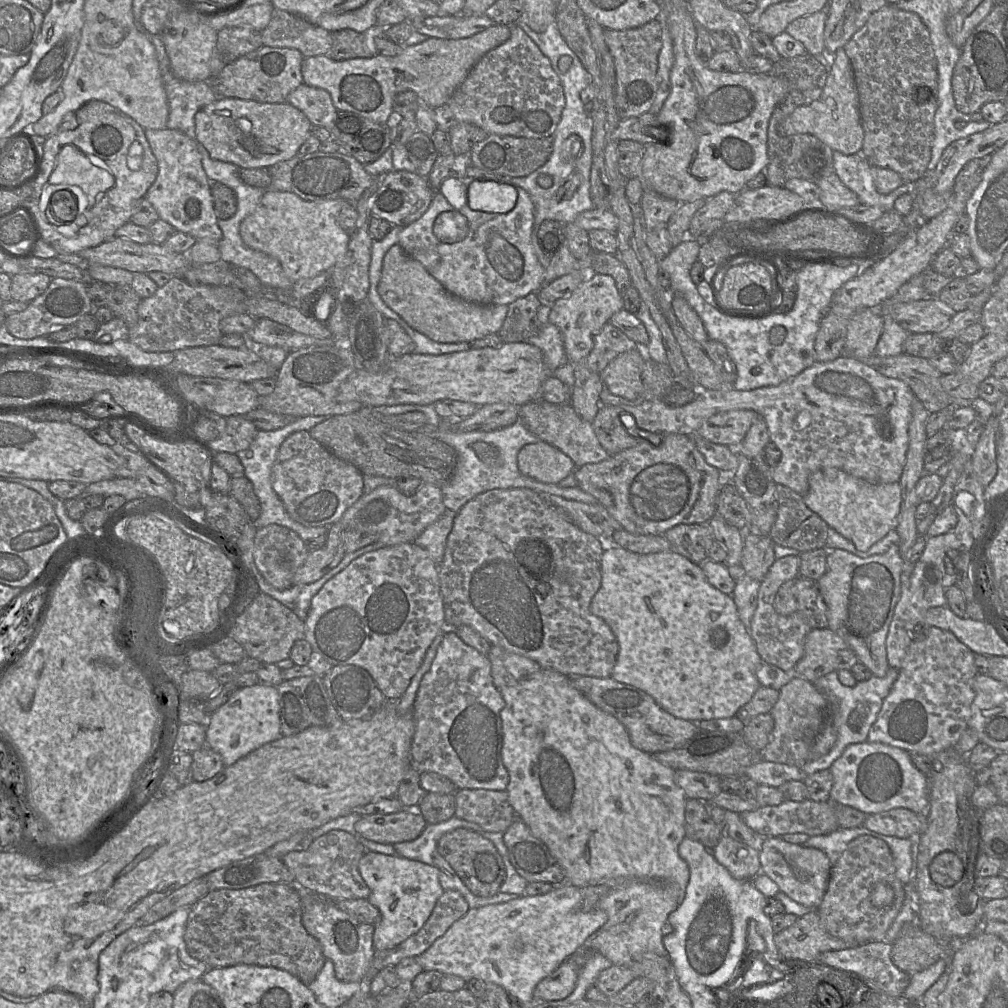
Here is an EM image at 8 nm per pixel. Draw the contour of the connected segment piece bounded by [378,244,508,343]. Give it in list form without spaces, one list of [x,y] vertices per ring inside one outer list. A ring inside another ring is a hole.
[[[399,244],[393,245],[384,257],[378,293],[382,301],[411,328],[439,343],[471,343],[496,334],[508,313],[508,305],[478,304],[451,294]]]

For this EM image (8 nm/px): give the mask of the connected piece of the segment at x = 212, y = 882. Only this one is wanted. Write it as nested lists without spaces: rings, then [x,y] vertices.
[[[259,853],[210,872],[205,876],[209,890],[241,889],[261,883],[294,884],[283,860]]]

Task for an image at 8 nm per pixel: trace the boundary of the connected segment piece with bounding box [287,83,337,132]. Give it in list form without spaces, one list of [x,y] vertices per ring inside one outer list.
[[[302,83],[289,94],[287,103],[301,110],[313,126],[331,131],[337,109],[326,90]]]

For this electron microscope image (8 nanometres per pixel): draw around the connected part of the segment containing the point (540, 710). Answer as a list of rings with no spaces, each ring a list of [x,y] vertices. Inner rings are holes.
[[[554,670],[540,671],[520,680],[514,686],[500,690],[505,701],[501,710],[503,743],[501,755],[504,766],[509,774],[507,793],[516,818],[522,820],[532,835],[541,840],[549,849],[551,855],[561,865],[565,872],[566,882],[579,888],[595,885],[607,885],[610,890],[602,896],[597,908],[608,915],[607,922],[584,942],[580,950],[599,952],[609,959],[613,965],[625,966],[631,969],[637,977],[644,977],[655,984],[654,991],[665,999],[668,984],[674,980],[675,970],[669,954],[663,945],[663,937],[672,932],[667,923],[668,916],[682,902],[690,870],[688,864],[680,857],[678,847],[685,837],[685,804],[684,791],[675,783],[675,770],[657,761],[651,754],[635,748],[629,738],[626,728],[612,715],[600,710],[572,685],[572,679]]]

